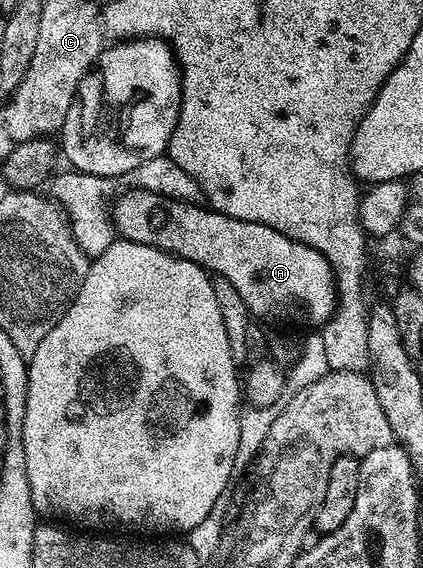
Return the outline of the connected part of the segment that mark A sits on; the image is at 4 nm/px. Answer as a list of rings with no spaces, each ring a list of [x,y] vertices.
[[[132,188],[125,196],[117,195],[111,205],[110,215],[117,237],[169,252],[172,256],[194,262],[213,277],[221,276],[233,288],[231,291],[235,299],[239,303],[241,300],[245,304],[241,305],[253,317],[269,316],[272,320],[288,320],[296,312],[297,300],[316,326],[322,326],[336,311],[336,276],[332,273],[330,262],[326,262],[318,250],[291,240],[276,228],[262,226],[258,222],[246,222],[239,216],[213,212],[207,206],[189,204],[186,200],[169,200],[159,192],[146,192],[142,188]]]

